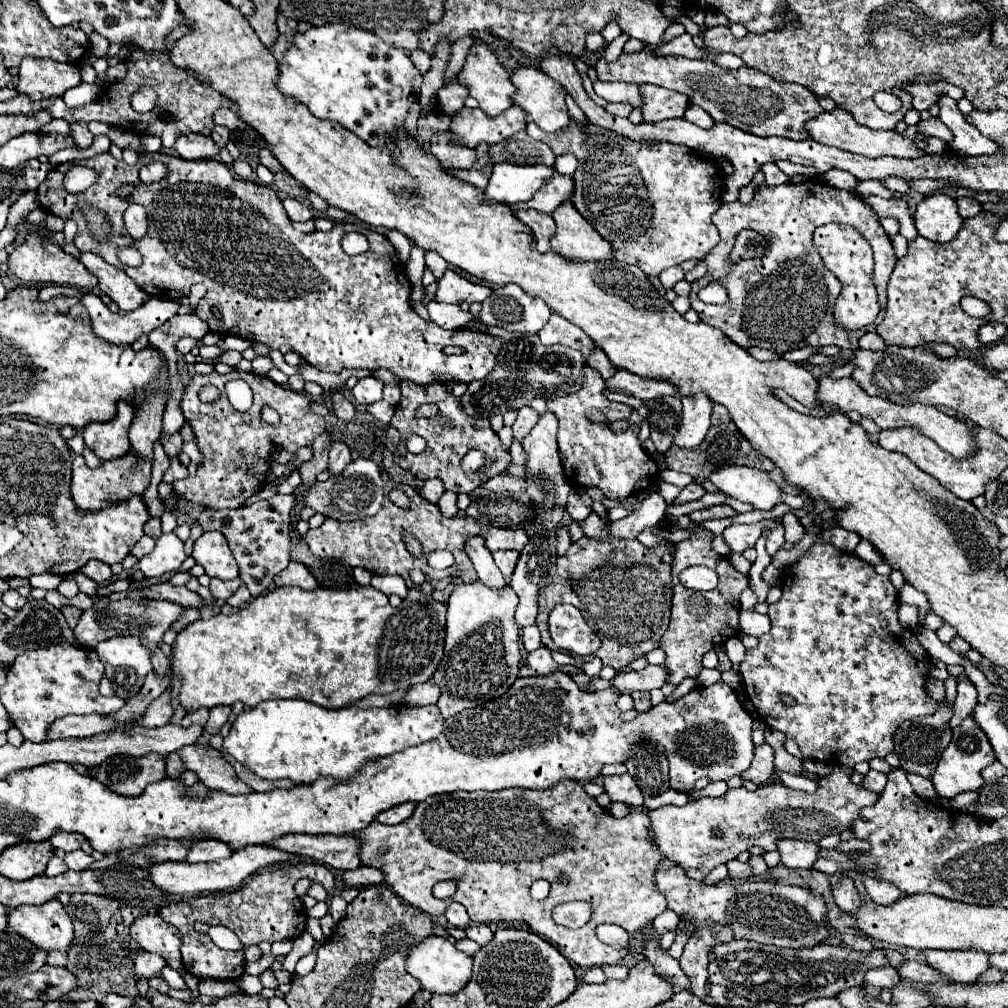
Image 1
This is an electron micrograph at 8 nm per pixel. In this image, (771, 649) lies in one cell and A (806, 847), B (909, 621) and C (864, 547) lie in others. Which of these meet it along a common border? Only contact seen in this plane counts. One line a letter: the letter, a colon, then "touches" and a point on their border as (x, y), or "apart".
A: apart
B: touches (901, 622)
C: touches (862, 560)

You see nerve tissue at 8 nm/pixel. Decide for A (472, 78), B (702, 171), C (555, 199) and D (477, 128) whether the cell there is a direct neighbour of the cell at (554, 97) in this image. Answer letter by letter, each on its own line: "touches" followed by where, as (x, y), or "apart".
A: touches (514, 89)
B: touches (545, 130)
C: apart
D: touches (523, 109)

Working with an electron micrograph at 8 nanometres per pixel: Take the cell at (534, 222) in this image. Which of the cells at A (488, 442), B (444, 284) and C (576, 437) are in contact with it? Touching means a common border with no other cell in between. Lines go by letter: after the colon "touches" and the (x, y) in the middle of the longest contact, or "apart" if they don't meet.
A: apart
B: apart
C: apart

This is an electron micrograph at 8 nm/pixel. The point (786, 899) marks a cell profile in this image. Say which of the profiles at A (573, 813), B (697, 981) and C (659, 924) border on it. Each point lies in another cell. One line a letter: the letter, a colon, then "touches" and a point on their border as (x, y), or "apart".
A: touches (660, 891)
B: touches (720, 923)
C: touches (676, 913)

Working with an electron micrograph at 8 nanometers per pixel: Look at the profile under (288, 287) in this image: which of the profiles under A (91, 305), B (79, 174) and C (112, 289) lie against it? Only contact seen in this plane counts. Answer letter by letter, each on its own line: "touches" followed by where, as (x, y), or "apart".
A: touches (164, 298)
B: touches (90, 185)
C: touches (101, 257)

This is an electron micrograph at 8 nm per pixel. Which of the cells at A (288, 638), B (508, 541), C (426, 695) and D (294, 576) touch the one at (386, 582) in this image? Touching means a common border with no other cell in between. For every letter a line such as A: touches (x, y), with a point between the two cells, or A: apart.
A: touches (379, 590)
B: touches (393, 574)
C: apart
D: apart

